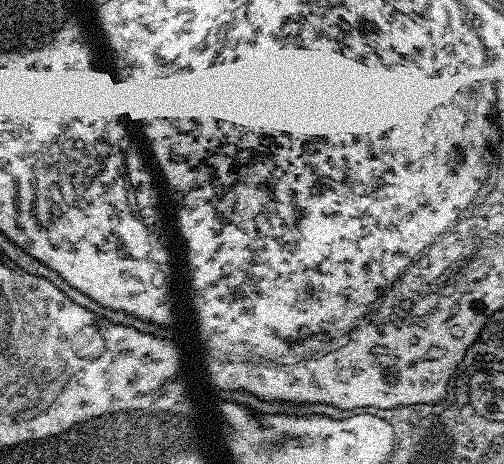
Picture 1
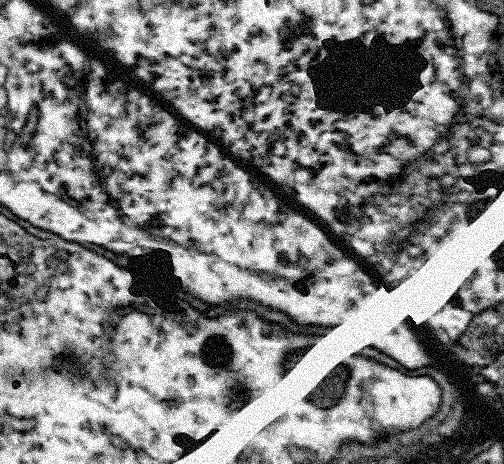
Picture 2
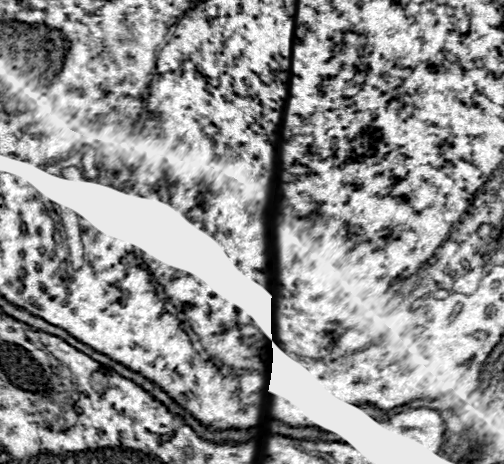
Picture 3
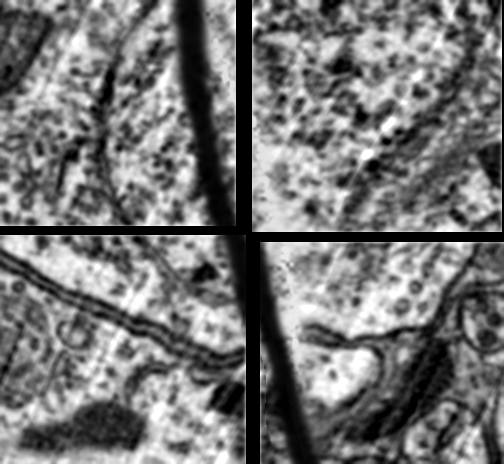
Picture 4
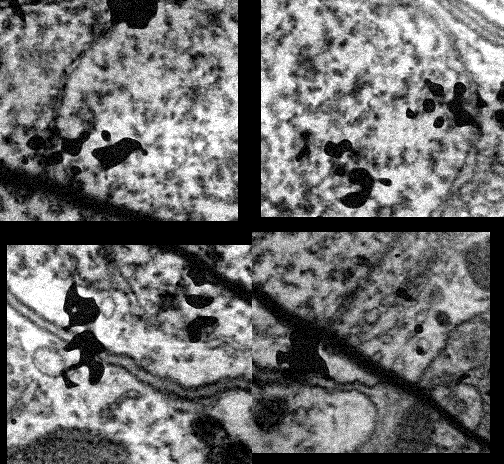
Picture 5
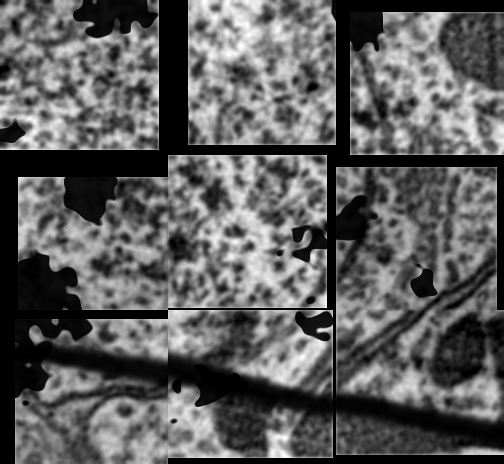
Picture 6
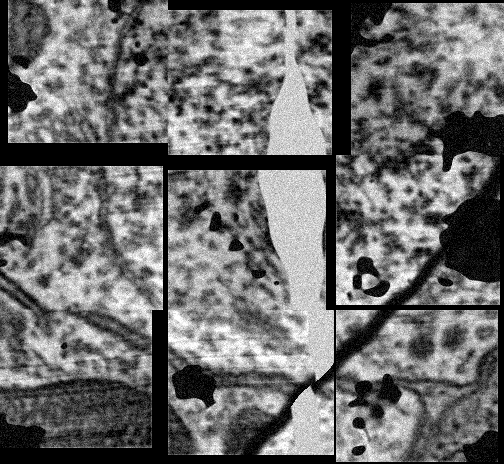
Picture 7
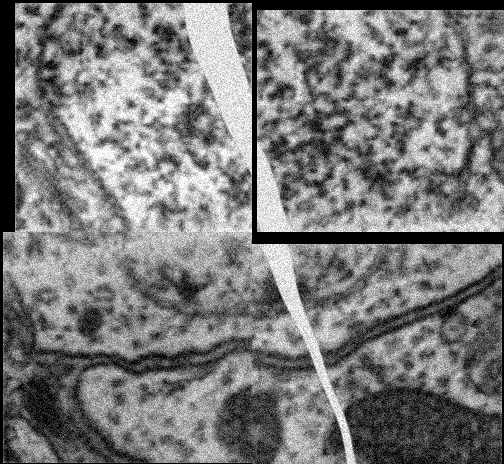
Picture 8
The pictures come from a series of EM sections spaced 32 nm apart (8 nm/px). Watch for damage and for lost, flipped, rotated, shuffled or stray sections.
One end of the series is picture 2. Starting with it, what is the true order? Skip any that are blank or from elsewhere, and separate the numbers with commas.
2, 4, 5, 1, 8, 3, 7, 6

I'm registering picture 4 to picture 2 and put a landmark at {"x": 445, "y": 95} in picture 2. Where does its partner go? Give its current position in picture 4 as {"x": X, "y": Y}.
{"x": 450, "y": 39}

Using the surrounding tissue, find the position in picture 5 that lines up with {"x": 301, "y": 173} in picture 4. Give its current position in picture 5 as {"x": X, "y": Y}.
{"x": 304, "y": 266}

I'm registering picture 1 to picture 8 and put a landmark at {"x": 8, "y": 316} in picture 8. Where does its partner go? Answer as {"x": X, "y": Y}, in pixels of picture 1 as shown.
{"x": 476, "y": 374}

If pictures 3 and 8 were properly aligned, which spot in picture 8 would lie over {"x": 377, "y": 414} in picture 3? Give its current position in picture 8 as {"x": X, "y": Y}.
{"x": 139, "y": 369}

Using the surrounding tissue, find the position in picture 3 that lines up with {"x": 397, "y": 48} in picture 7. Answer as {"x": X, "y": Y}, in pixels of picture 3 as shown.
{"x": 336, "y": 49}

